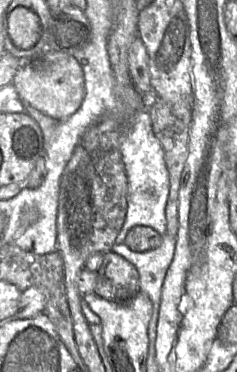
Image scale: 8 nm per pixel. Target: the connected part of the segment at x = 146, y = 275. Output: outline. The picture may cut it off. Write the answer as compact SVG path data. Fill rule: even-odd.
M164 234L160 246L153 250L134 251L125 243L115 243L111 249L136 267L139 273L140 290L146 293L152 302L152 315L159 314L162 287L174 257L175 246L176 235Z

